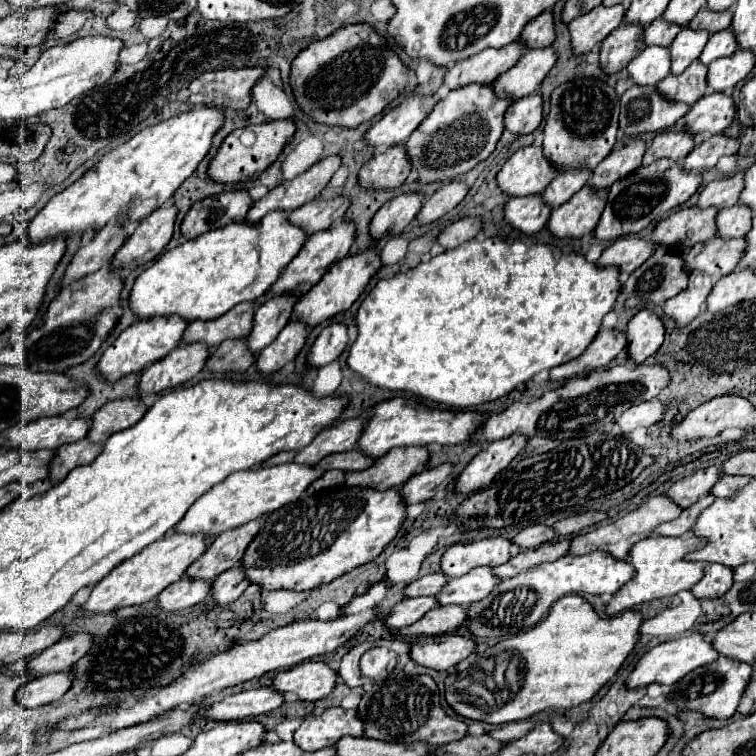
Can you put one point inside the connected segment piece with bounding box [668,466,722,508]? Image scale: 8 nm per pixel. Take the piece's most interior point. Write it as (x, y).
(686, 491)

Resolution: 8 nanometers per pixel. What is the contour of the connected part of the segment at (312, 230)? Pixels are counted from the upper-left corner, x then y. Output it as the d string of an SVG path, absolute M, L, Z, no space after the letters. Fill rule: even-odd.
M338 196L334 200L314 200L290 212L288 222L294 226L300 226L300 230L306 236L312 236L320 230L330 228L334 222L338 222L344 216L348 206L350 202L344 196Z

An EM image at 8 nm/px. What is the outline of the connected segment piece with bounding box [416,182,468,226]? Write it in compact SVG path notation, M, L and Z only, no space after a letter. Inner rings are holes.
M450 182L450 184L442 186L434 196L430 196L426 200L426 204L422 206L422 210L416 216L416 222L420 226L424 226L424 224L430 224L430 222L442 218L446 212L450 212L454 206L458 206L462 202L466 192L468 192L468 186L464 186L460 182Z

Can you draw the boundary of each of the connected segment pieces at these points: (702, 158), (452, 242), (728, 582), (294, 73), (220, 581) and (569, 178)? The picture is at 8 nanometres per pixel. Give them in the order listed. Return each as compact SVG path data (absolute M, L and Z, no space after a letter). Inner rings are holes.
M712 136L704 142L700 142L684 160L684 172L704 172L708 168L714 168L720 156L730 156L736 154L740 142L736 138L728 136Z
M462 218L452 222L450 226L446 226L440 236L438 236L438 244L442 248L458 248L460 244L472 240L478 236L478 232L482 230L482 222L476 218Z
M706 564L704 566L704 578L692 588L692 594L696 598L720 598L734 584L732 576L734 576L734 570L728 566Z
M352 24L304 48L292 62L290 84L296 104L324 126L358 128L400 96L414 90L414 72L406 68L382 36L368 24Z
M236 566L214 578L210 596L218 606L228 606L244 592L246 586L248 582L244 582L244 574L240 574L240 566Z
M574 170L574 172L558 172L556 178L546 186L542 192L542 202L550 208L558 208L566 200L570 200L588 180L588 170Z

